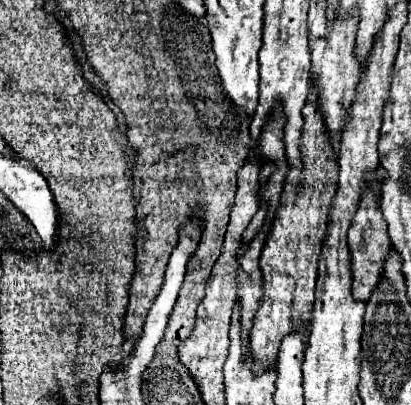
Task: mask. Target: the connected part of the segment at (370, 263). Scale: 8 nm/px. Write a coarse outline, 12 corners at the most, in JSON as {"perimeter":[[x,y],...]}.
{"perimeter":[[374,192],[348,230],[352,292],[368,300],[390,250]]}

